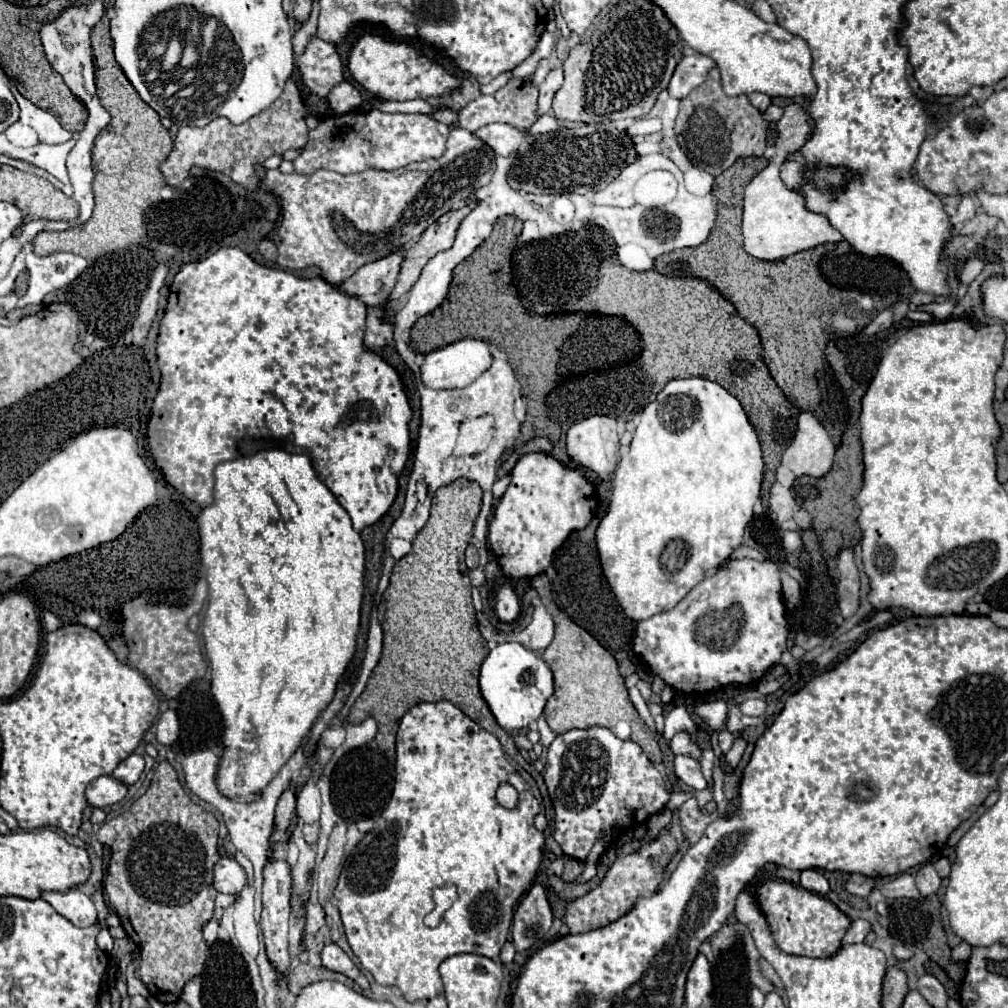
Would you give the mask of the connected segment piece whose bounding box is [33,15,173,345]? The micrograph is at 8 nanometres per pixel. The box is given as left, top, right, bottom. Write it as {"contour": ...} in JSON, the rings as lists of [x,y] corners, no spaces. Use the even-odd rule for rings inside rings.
{"contour":[[[103,15],[103,19],[93,27],[93,33],[91,33],[91,47],[93,47],[93,57],[95,57],[95,77],[97,77],[97,91],[99,91],[99,99],[101,99],[101,105],[109,111],[111,115],[111,123],[109,123],[109,129],[121,137],[123,141],[123,165],[115,165],[115,175],[107,175],[103,171],[99,171],[93,163],[95,181],[93,181],[93,195],[95,195],[95,209],[93,209],[93,215],[87,223],[83,223],[79,229],[69,229],[69,231],[41,231],[35,239],[33,239],[33,251],[35,255],[51,255],[55,251],[71,251],[71,253],[77,253],[81,257],[87,259],[89,263],[89,269],[83,271],[83,275],[79,275],[65,291],[61,293],[49,293],[43,303],[45,305],[51,305],[51,303],[57,303],[57,301],[63,301],[63,303],[71,303],[75,307],[75,311],[81,315],[83,323],[87,325],[87,329],[97,335],[97,339],[103,339],[103,341],[109,341],[111,345],[123,345],[125,343],[125,335],[129,333],[133,321],[135,321],[135,315],[137,315],[137,307],[139,307],[139,299],[143,295],[143,291],[149,287],[149,279],[153,275],[155,267],[163,261],[167,261],[165,253],[163,251],[153,251],[155,245],[159,243],[153,243],[155,235],[161,235],[165,233],[165,225],[149,225],[145,223],[145,209],[149,209],[151,205],[155,205],[161,197],[161,189],[165,187],[165,179],[159,171],[159,165],[167,159],[167,155],[171,153],[173,149],[173,141],[169,137],[169,131],[159,123],[159,115],[149,107],[149,105],[143,105],[143,101],[139,101],[139,97],[135,97],[135,89],[131,89],[131,83],[127,81],[127,77],[123,75],[123,71],[119,69],[115,57],[113,57],[113,41],[111,41],[111,35],[109,35],[110,21],[107,19],[107,15]]]}

